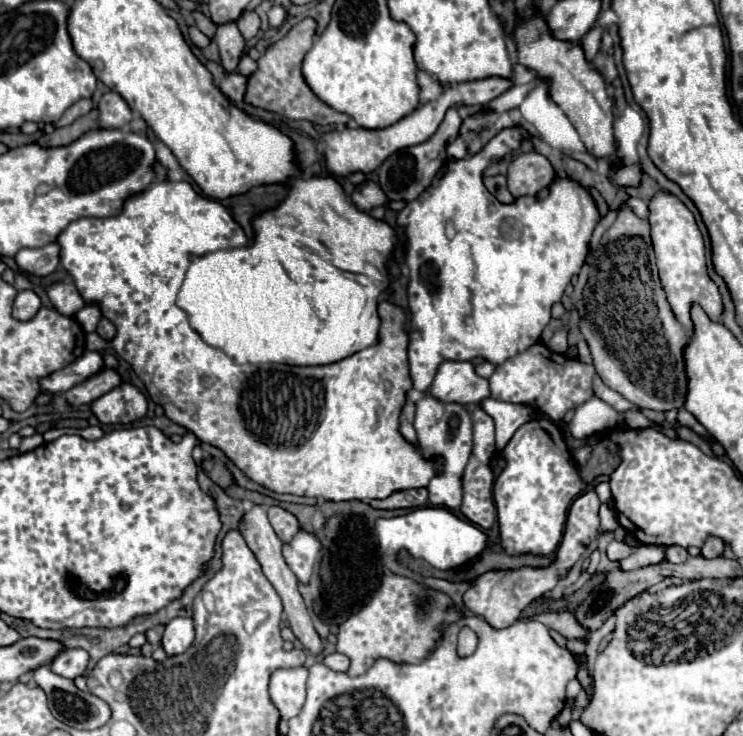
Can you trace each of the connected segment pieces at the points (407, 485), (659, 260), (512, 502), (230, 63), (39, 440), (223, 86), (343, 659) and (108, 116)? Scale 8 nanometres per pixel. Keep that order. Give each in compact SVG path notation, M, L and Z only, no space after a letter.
M154 180L150 184L150 188L138 196L132 196L126 200L124 210L120 216L112 216L112 218L80 218L76 222L72 222L60 236L58 242L62 244L62 266L74 276L76 288L78 292L82 292L84 300L88 304L98 304L102 310L102 316L108 318L114 326L116 326L116 336L110 342L110 348L116 350L116 354L120 358L124 358L132 370L142 378L150 398L160 404L166 412L166 416L184 426L186 430L190 430L200 442L212 444L216 448L220 448L250 480L258 482L260 486L276 492L276 494L296 494L296 496L310 496L310 498L324 498L324 500L332 500L332 502L346 502L346 500L384 500L388 496L392 496L394 492L402 492L402 490L420 490L426 488L430 484L430 480L434 476L438 476L442 472L442 458L434 456L434 458L426 458L422 454L422 450L408 442L402 432L400 432L400 412L406 404L406 394L412 390L412 380L410 380L410 372L408 372L408 344L410 344L410 334L404 328L406 326L406 314L400 306L394 306L390 302L380 302L378 304L378 312L382 316L382 338L380 344L374 348L366 348L362 352L356 352L354 356L340 360L338 364L326 364L326 366L286 366L286 364L246 364L246 366L238 366L234 364L222 350L208 346L198 332L194 332L194 328L188 324L186 312L182 312L176 306L176 294L184 282L184 274L186 268L190 264L190 256L192 252L200 252L200 254L208 254L220 248L240 248L246 246L248 240L242 232L242 228L232 220L232 216L226 212L226 208L216 202L210 200L202 194L198 194L188 182L168 182L168 180Z
M656 192L654 198L648 202L650 210L650 226L652 226L652 246L656 252L656 264L660 272L662 286L666 290L668 302L672 312L678 316L678 322L690 332L690 304L698 302L710 320L720 320L722 314L722 300L718 294L716 284L708 278L706 260L704 260L704 238L696 226L694 214L670 192Z
M532 420L524 424L502 452L508 464L494 482L494 500L502 548L508 554L552 554L562 538L568 508L584 490L576 462L562 438L554 432L550 434L552 426L556 424L550 420Z
M234 22L220 24L214 34L214 40L220 48L220 62L222 62L224 70L234 72L238 66L238 58L244 50L244 38L242 38L240 30L236 28Z
M34 434L34 436L28 436L28 438L22 438L22 444L20 444L20 452L24 454L24 452L30 452L30 450L36 450L38 446L42 446L44 444L44 438L42 438L42 434Z
M228 74L218 86L234 104L242 104L246 92L246 76L242 74Z
M328 654L328 656L324 656L324 664L326 666L330 666L332 670L338 670L338 672L348 672L348 668L350 668L350 658L348 656L344 656L344 654Z
M118 92L102 94L100 102L100 126L102 128L126 128L132 120L132 110Z

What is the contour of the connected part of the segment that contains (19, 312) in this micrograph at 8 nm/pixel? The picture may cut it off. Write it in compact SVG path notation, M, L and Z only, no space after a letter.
M22 290L16 294L12 316L16 320L30 320L40 310L40 298L32 290Z

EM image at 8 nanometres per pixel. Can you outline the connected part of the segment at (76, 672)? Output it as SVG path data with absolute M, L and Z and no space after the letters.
M70 648L62 650L50 664L50 670L64 678L82 676L88 664L88 652L84 648Z

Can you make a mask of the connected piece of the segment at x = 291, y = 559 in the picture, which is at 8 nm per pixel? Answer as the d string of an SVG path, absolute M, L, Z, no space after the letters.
M304 530L294 534L294 538L290 542L282 544L282 554L286 558L286 564L298 576L300 582L310 580L312 568L318 560L318 552L320 552L318 538L310 532L304 532Z

